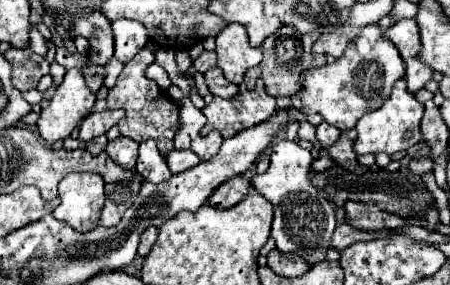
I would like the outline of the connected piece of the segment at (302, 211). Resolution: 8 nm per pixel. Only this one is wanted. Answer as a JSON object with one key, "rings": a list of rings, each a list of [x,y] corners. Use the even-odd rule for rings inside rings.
{"rings":[[[281,139],[273,145],[269,169],[263,175],[255,175],[253,185],[275,207],[271,237],[277,241],[277,249],[283,253],[297,253],[315,265],[327,255],[337,219],[333,205],[325,197],[319,197],[319,191],[309,181],[311,161],[311,151],[299,147],[297,141]]]}

